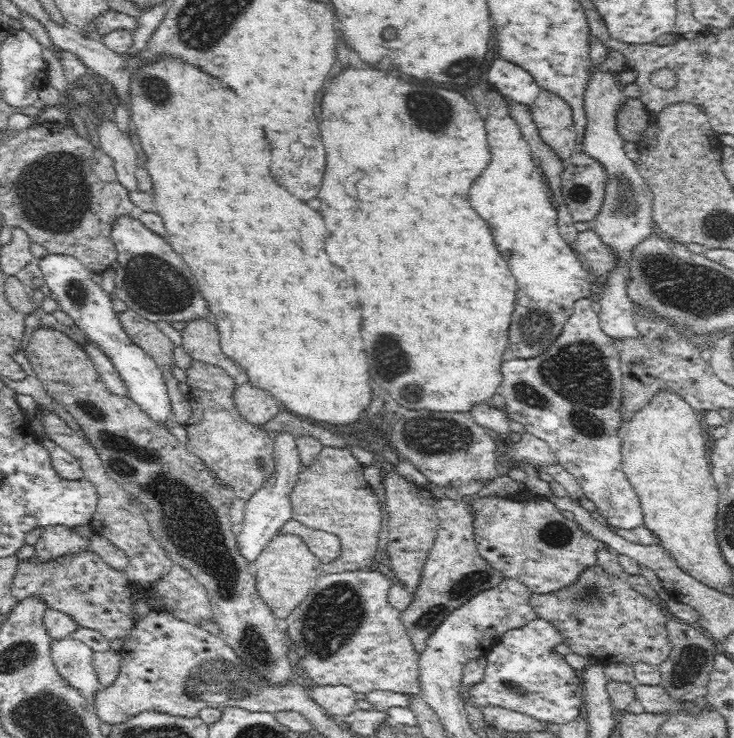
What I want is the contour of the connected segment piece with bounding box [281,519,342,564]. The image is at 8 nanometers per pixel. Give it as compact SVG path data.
M294 519L285 522L281 530L301 536L307 547L322 564L337 561L342 554L341 540L339 536L331 532L316 530Z

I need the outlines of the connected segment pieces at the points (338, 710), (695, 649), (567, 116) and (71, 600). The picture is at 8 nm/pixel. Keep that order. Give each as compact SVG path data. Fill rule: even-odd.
M314 684L309 693L320 707L339 720L356 710L355 693L345 685L317 686Z
M678 619L667 621L667 634L670 641L670 654L668 654L668 658L665 658L662 664L657 666L661 672L661 684L664 686L664 689L676 701L692 701L699 697L707 697L709 692L707 684L714 666L713 660L718 654L713 639L698 627Z
M542 89L529 105L542 141L560 158L568 159L576 148L576 131L571 107L560 96Z
M82 552L76 557L67 557L49 565L40 565L36 558L28 561L22 561L21 566L16 575L14 575L12 588L14 590L13 597L16 599L30 597L36 594L36 597L42 597L46 601L46 605L54 610L66 612L79 627L98 630L110 639L126 639L133 630L133 623L130 612L130 606L133 605L131 600L131 588L126 589L126 584L132 584L127 581L126 570L113 570L103 558L98 557L94 552Z

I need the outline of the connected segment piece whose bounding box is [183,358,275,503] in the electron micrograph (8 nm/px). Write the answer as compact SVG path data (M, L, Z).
M193 358L186 371L190 386L188 403L190 416L184 422L188 430L188 442L184 448L203 460L212 474L232 488L237 499L244 503L262 488L264 480L274 472L274 437L250 424L235 407L233 392L237 384L234 378L220 366Z

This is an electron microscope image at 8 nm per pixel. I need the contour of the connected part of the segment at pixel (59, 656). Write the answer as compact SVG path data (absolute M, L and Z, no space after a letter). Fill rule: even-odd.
M72 636L50 642L50 660L68 685L94 708L95 696L104 687L98 682L93 662L93 650Z

